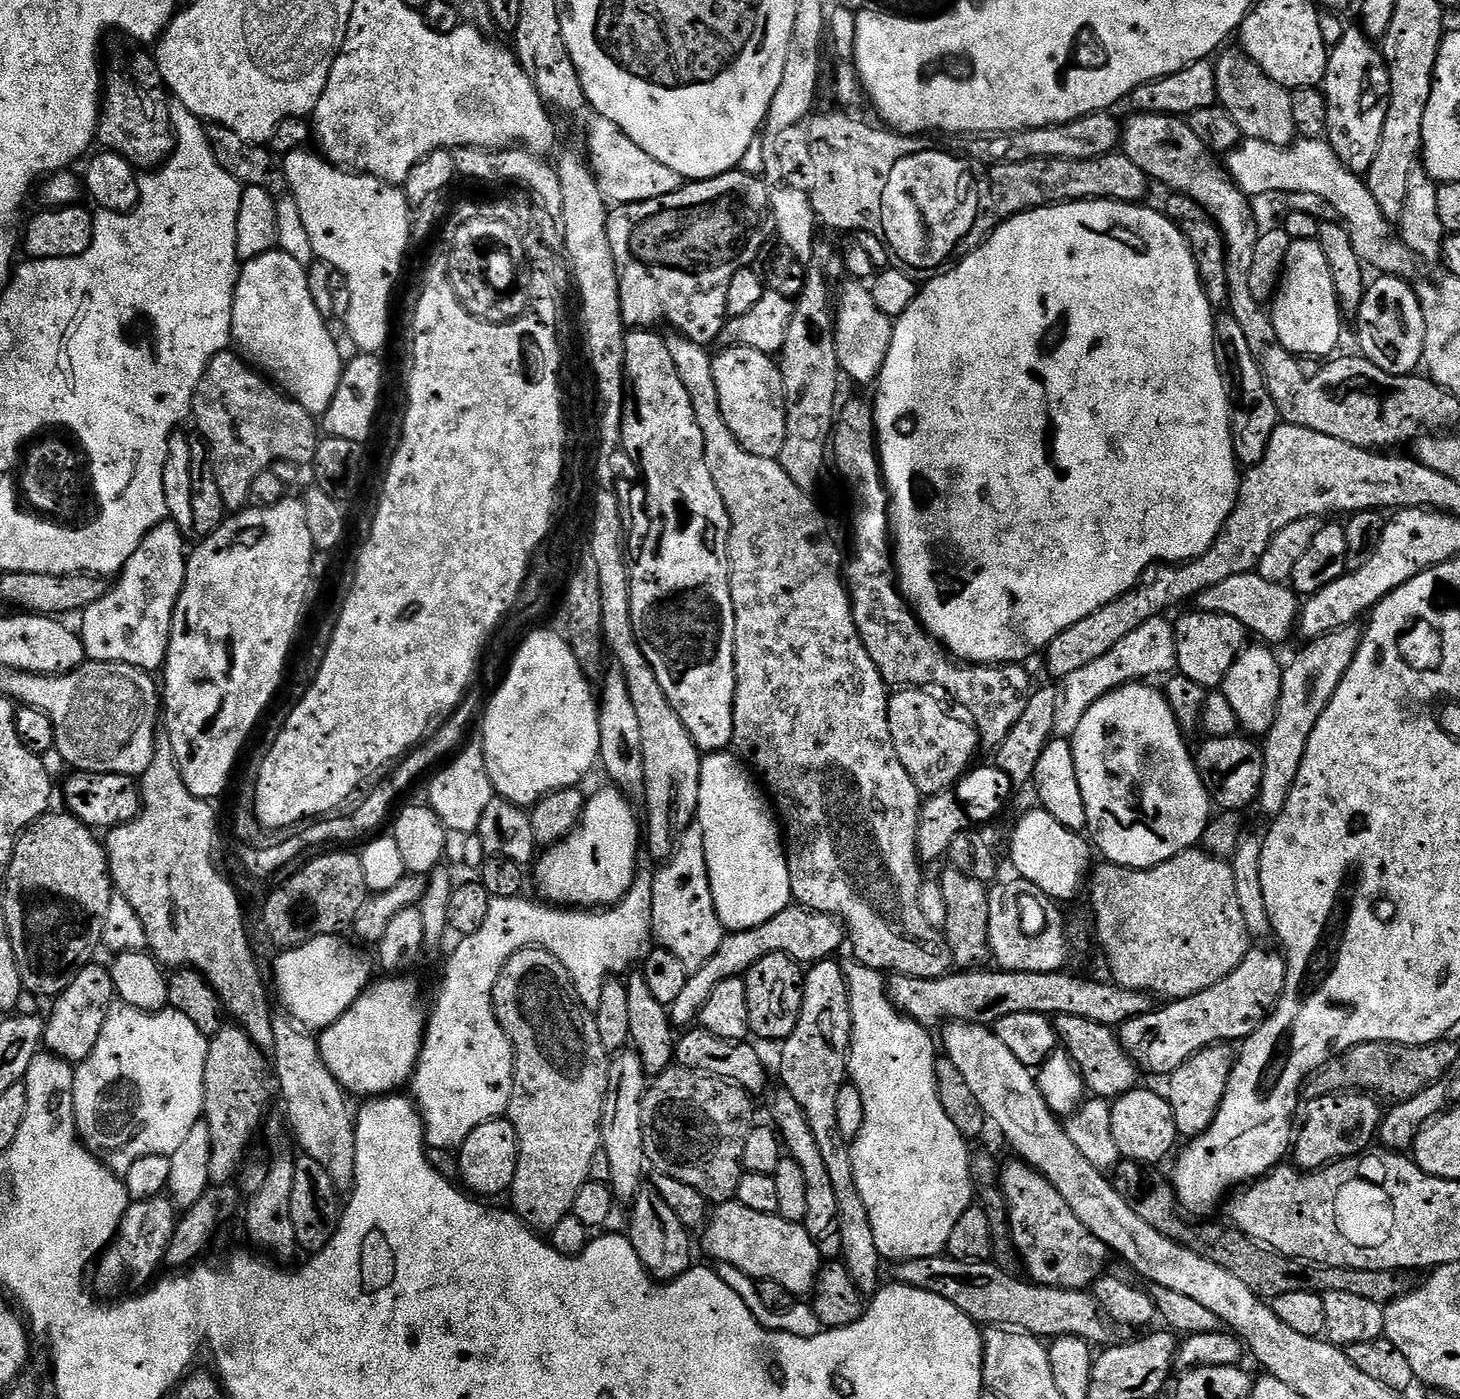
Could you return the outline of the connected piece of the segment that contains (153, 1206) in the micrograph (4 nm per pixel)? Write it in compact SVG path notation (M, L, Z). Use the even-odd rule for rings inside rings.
M167 1195L129 1203L124 1209L124 1217L120 1223L120 1231L117 1232L116 1239L104 1249L95 1265L94 1272L100 1275L101 1286L104 1288L132 1288L128 1290L143 1289L157 1275L155 1272L159 1270L160 1264L162 1268L165 1263L164 1255L170 1246L170 1238L174 1238L177 1219L178 1209Z

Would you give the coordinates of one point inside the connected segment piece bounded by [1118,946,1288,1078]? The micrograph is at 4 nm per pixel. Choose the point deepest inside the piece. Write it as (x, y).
(1159, 1041)

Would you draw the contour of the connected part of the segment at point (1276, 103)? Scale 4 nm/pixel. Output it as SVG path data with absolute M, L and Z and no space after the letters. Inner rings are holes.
M1242 50L1228 51L1221 51L1214 60L1219 107L1234 120L1241 137L1279 148L1288 147L1297 139L1294 114L1290 107L1292 92L1274 82L1274 78L1266 75Z

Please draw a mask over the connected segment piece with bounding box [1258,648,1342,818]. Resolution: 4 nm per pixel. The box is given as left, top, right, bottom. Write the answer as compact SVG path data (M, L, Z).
M1308 648L1301 654L1300 660L1284 668L1284 682L1276 707L1276 717L1262 744L1264 769L1258 808L1261 808L1268 818L1275 818L1286 806L1286 798L1290 798L1292 787L1296 785L1310 734L1314 726L1318 726L1318 718L1334 698L1341 677L1341 669L1332 668L1332 656L1324 648Z

